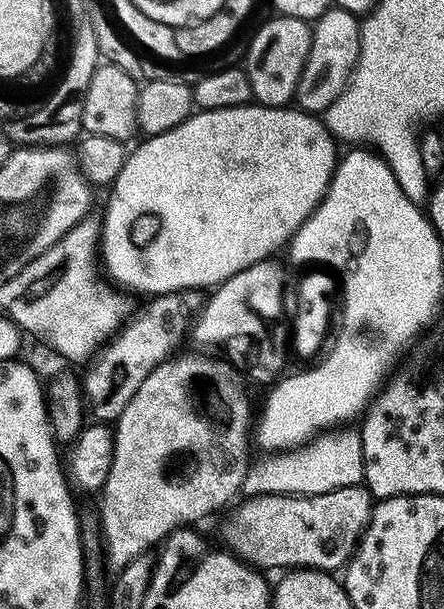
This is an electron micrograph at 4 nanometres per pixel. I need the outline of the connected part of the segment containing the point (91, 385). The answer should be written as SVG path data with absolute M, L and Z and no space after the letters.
M176 290L150 297L143 310L138 309L129 321L93 355L84 367L83 397L98 423L113 424L127 408L127 400L139 392L139 384L161 362L178 349L177 345L190 333L204 306L206 295L201 290Z

